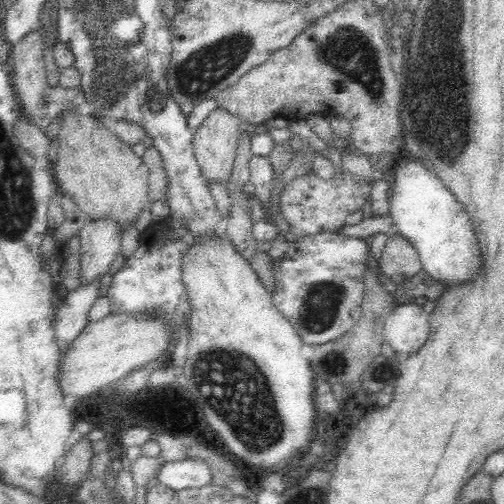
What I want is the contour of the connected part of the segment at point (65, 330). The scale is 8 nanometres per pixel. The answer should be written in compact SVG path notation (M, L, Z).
M101 279L90 285L81 284L62 298L55 321L56 344L60 347L61 355L88 324L88 312L99 298Z

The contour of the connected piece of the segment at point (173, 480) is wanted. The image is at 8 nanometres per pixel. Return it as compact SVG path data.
M197 458L163 462L155 476L156 483L164 483L174 491L202 488L211 482L209 465Z

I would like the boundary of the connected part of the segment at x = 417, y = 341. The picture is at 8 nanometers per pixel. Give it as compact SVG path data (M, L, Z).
M401 302L385 318L384 341L404 354L414 354L427 341L431 331L430 316L416 303Z

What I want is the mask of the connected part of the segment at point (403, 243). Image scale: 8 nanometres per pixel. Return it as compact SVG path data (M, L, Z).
M397 231L388 236L379 258L379 267L386 278L398 287L421 272L422 268L414 246Z

